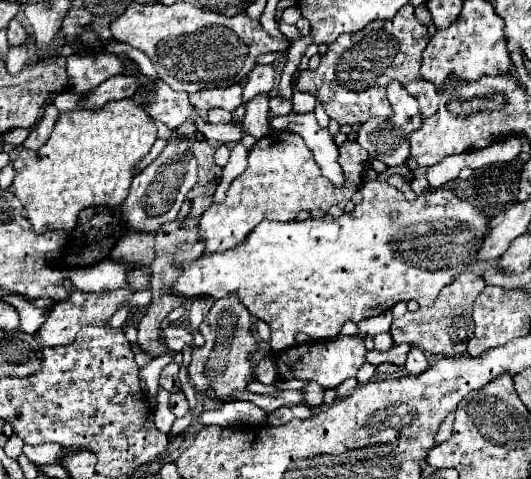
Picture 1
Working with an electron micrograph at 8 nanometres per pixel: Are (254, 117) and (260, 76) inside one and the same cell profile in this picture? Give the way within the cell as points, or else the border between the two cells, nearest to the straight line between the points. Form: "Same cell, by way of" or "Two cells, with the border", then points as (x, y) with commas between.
Two cells, with the border (246, 105), (251, 99), (253, 99), (253, 97), (255, 97), (255, 95), (258, 95), (259, 93), (269, 94)

